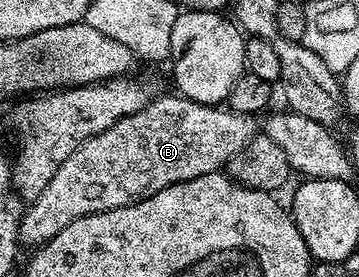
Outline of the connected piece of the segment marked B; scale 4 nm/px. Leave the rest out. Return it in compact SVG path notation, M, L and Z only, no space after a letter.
M155 97L140 112L122 118L112 128L80 143L76 152L72 152L72 156L68 156L68 160L56 168L56 176L48 180L44 192L40 192L40 196L29 203L30 211L23 220L21 217L17 225L21 241L25 245L27 242L30 248L37 248L43 242L52 240L56 232L64 232L64 228L68 228L68 224L80 216L131 206L134 202L143 202L145 198L156 196L156 192L164 192L164 188L172 184L219 173L236 155L244 152L244 148L248 148L253 138L259 137L260 122L257 117L237 114L221 105L205 106L191 98L173 97Z

